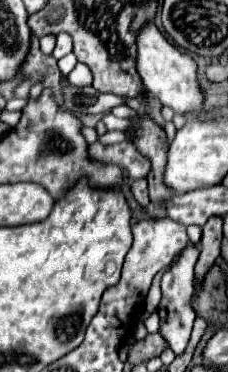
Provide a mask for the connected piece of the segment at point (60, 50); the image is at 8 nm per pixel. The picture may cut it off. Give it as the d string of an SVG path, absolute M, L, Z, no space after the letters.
M59 34L59 36L57 36L57 46L55 46L55 50L53 50L53 58L59 60L61 56L65 56L65 54L69 54L69 52L71 52L71 38L69 38L67 34Z

